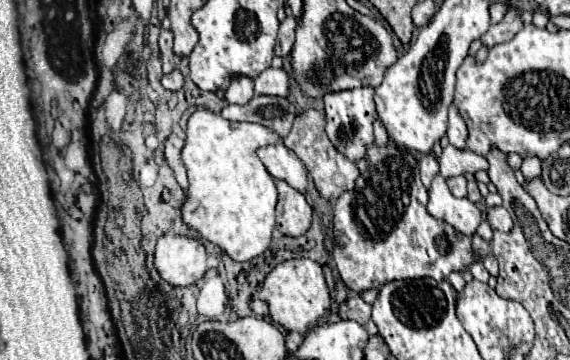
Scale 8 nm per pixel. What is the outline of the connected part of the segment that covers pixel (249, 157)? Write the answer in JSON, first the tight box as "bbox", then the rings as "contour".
{"bbox":[182,109,278,261],"contour":[[[198,109],[186,125],[182,161],[188,169],[188,189],[182,203],[184,223],[234,261],[262,255],[272,239],[276,183],[256,155],[258,147],[278,143],[278,135],[258,123],[232,123],[208,109]]]}

